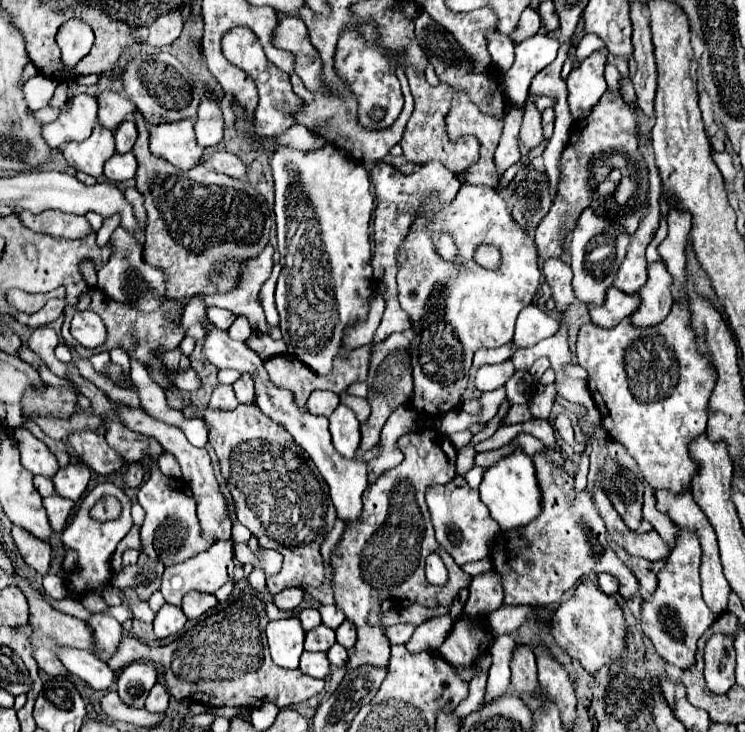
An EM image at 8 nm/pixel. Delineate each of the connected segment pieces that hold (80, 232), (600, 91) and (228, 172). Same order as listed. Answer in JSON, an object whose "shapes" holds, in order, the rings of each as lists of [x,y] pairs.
{"shapes":[[[[23,210],[19,214],[19,218],[31,230],[51,234],[51,236],[61,236],[61,238],[75,240],[75,238],[85,238],[93,232],[93,228],[85,216],[67,214],[61,210],[45,210],[43,214],[31,214],[31,212]]],[[[593,52],[581,62],[579,68],[573,68],[567,76],[569,106],[575,120],[585,118],[605,94],[605,60],[607,58],[601,52]]],[[[215,152],[211,158],[211,168],[219,174],[225,174],[225,176],[231,176],[237,180],[243,180],[247,174],[247,168],[241,162],[241,158],[237,158],[235,154],[229,154],[229,152]]]]}

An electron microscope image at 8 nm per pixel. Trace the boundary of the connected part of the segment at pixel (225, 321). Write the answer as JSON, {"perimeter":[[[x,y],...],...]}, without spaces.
{"perimeter":[[[215,306],[207,307],[206,315],[213,324],[225,331],[236,319],[236,316],[230,311]]]}

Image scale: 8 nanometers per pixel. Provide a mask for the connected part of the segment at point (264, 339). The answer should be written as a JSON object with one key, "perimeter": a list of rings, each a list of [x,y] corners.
{"perimeter":[[[253,330],[253,334],[249,336],[249,346],[263,358],[263,360],[269,360],[273,356],[285,354],[287,352],[287,346],[283,340],[271,340],[269,336]]]}

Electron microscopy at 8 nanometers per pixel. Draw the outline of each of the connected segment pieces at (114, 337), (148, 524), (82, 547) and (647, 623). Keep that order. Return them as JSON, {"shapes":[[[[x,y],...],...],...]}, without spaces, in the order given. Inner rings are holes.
{"shapes":[[[[89,288],[85,294],[79,296],[79,300],[77,300],[73,306],[69,306],[69,304],[65,306],[65,312],[63,312],[63,314],[65,314],[65,322],[63,322],[61,334],[63,334],[63,340],[67,342],[67,346],[71,346],[81,358],[93,356],[93,354],[97,354],[97,352],[111,352],[113,348],[123,348],[123,350],[129,354],[129,358],[135,358],[135,360],[141,362],[143,366],[149,366],[149,362],[151,362],[153,358],[157,358],[155,350],[159,350],[159,352],[163,352],[163,350],[173,350],[173,348],[177,348],[179,342],[181,342],[181,330],[165,330],[165,326],[171,324],[171,322],[163,318],[163,314],[165,314],[167,310],[171,310],[171,308],[175,308],[175,306],[179,306],[179,304],[181,304],[181,302],[177,302],[177,300],[169,300],[169,302],[165,302],[165,306],[161,306],[161,310],[157,310],[157,314],[137,314],[137,310],[129,310],[129,306],[121,306],[119,302],[113,302],[111,298],[107,298],[107,296],[103,294],[103,290],[99,290],[99,288]],[[79,310],[93,310],[93,312],[97,312],[97,314],[103,318],[103,322],[105,322],[105,326],[107,326],[107,342],[105,342],[101,348],[97,348],[97,350],[85,350],[85,348],[69,334],[69,322],[71,322],[73,314],[79,312]]],[[[145,456],[143,460],[149,466],[149,480],[145,480],[137,492],[137,502],[145,510],[145,522],[141,526],[143,552],[155,562],[161,562],[163,566],[173,566],[207,550],[211,542],[205,542],[201,538],[201,526],[195,512],[195,498],[187,482],[181,478],[165,476],[153,456]]],[[[97,484],[83,500],[81,500],[81,506],[77,508],[73,520],[67,524],[65,532],[61,532],[61,540],[65,546],[69,548],[75,548],[79,552],[79,564],[75,568],[75,572],[69,576],[69,582],[67,588],[69,592],[81,596],[85,592],[91,592],[91,590],[97,590],[101,588],[105,582],[109,582],[111,578],[111,568],[109,568],[109,562],[111,562],[111,554],[115,552],[115,546],[125,538],[125,534],[131,530],[133,522],[131,522],[131,500],[115,486],[115,484]],[[103,496],[115,496],[119,502],[121,502],[121,516],[117,520],[109,520],[109,522],[97,522],[89,516],[89,510],[95,506],[95,502],[99,502]]],[[[677,526],[675,548],[665,568],[659,572],[659,586],[643,602],[643,618],[641,618],[643,632],[651,638],[659,656],[681,670],[689,670],[695,664],[697,640],[717,618],[703,602],[703,596],[701,596],[699,560],[701,560],[699,536],[689,528]]]]}

